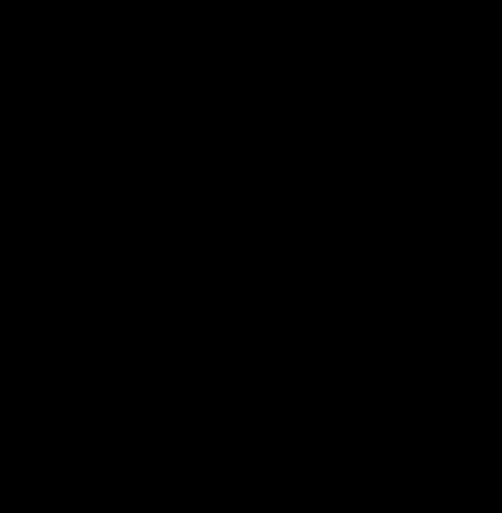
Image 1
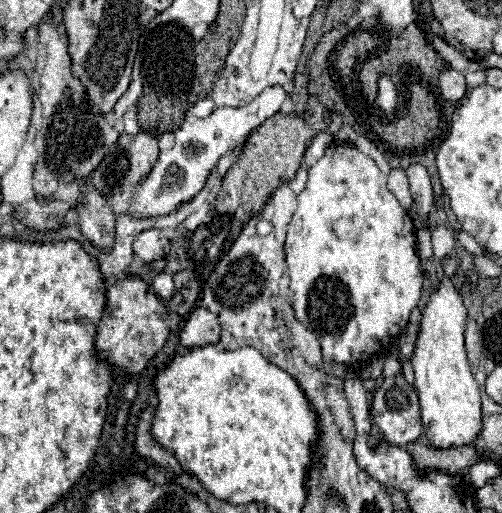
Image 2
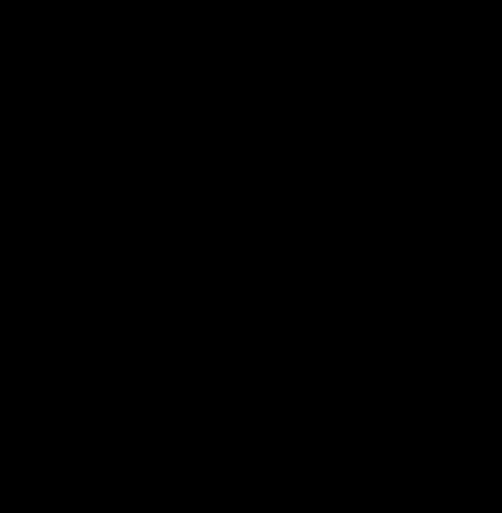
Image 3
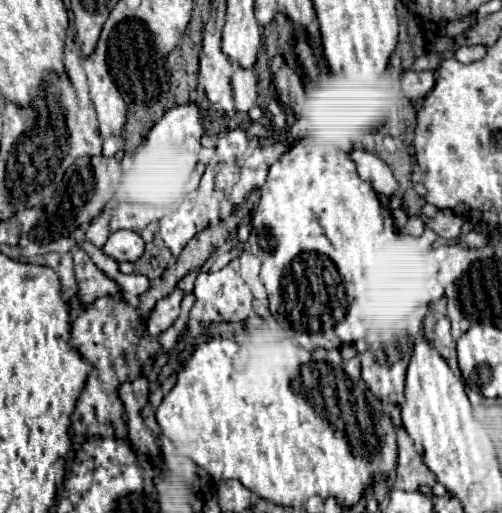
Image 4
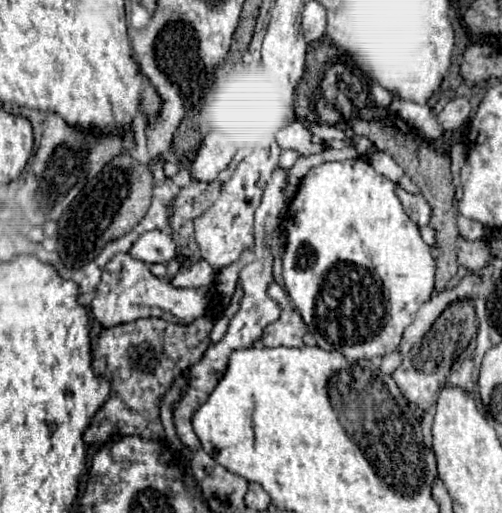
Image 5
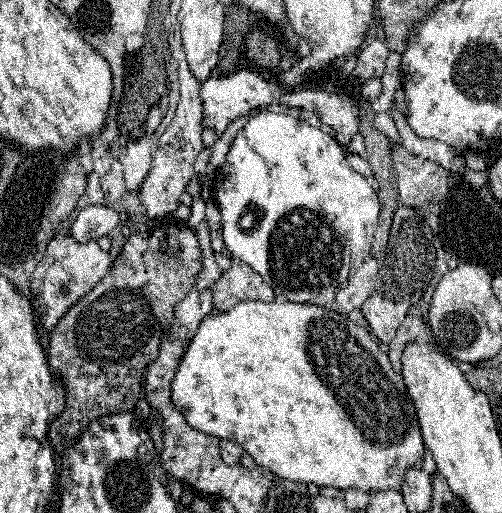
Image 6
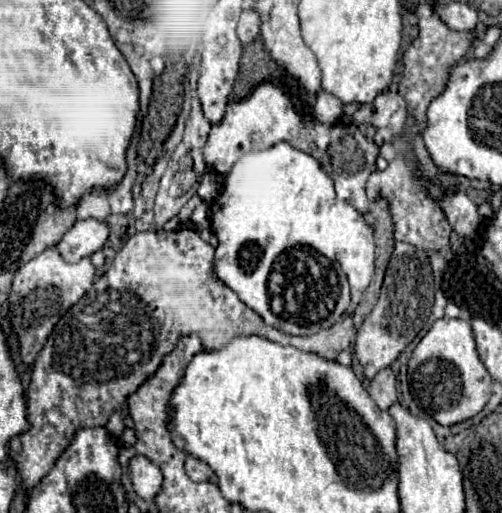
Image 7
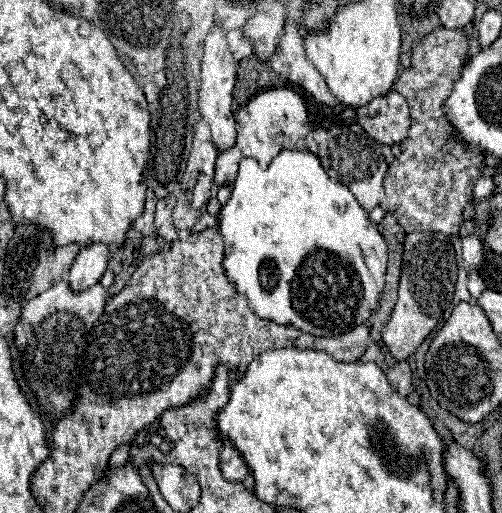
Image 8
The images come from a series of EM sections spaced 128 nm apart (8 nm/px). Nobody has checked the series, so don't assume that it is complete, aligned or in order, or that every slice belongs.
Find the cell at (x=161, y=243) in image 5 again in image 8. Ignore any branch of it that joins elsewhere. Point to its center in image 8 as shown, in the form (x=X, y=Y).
(x=92, y=264)

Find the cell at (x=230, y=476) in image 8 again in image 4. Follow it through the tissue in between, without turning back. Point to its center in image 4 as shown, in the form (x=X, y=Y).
(x=234, y=497)

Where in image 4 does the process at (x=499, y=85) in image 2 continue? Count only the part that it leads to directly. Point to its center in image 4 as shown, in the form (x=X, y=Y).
(x=466, y=54)

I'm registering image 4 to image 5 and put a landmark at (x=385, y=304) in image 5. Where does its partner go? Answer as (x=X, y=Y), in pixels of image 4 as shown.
(x=351, y=290)

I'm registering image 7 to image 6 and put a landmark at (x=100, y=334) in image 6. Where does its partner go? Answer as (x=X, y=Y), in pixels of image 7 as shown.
(x=86, y=344)

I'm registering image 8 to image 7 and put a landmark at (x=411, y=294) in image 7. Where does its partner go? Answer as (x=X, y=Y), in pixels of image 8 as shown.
(x=431, y=289)

